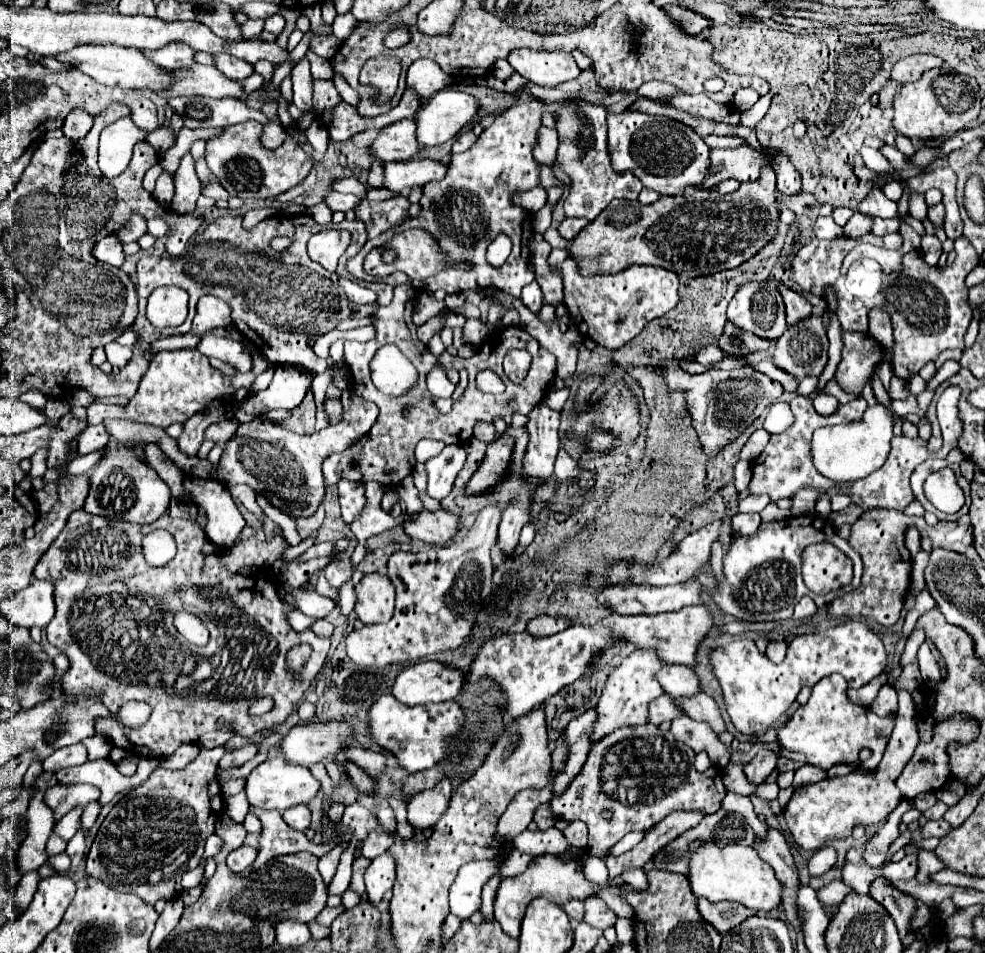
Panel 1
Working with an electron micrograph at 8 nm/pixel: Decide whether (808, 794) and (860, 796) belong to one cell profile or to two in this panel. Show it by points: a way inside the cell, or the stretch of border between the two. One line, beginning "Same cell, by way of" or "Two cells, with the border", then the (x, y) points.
Same cell, by way of (834, 794)

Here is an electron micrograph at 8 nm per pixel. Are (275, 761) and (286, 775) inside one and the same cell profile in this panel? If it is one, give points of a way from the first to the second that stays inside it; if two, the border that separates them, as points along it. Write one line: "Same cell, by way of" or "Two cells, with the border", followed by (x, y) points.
Same cell, by way of (278, 769)

